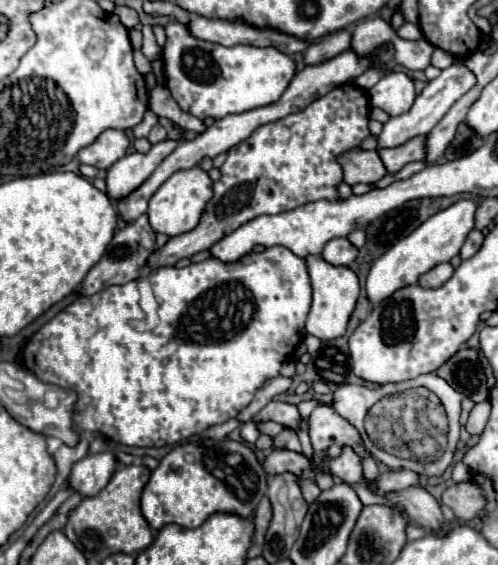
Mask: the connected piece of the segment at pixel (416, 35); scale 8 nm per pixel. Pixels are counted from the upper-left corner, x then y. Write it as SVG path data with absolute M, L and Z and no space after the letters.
M402 23L402 27L396 29L396 35L402 37L402 39L408 39L408 41L418 41L422 37L420 27L412 25L412 23Z

